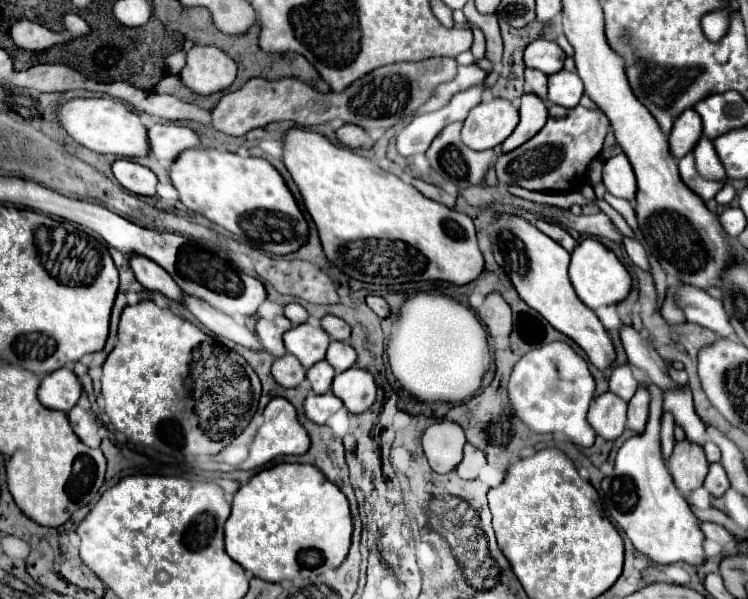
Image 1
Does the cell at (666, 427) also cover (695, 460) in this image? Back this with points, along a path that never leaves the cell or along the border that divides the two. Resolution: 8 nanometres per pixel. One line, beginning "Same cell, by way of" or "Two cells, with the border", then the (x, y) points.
Two cells, with the border (666, 461), (670, 458), (670, 455), (672, 454), (673, 446), (675, 445), (675, 440)

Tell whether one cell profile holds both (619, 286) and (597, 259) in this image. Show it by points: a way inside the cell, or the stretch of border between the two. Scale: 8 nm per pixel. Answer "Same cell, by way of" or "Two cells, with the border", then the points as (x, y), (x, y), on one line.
Same cell, by way of (611, 271)

